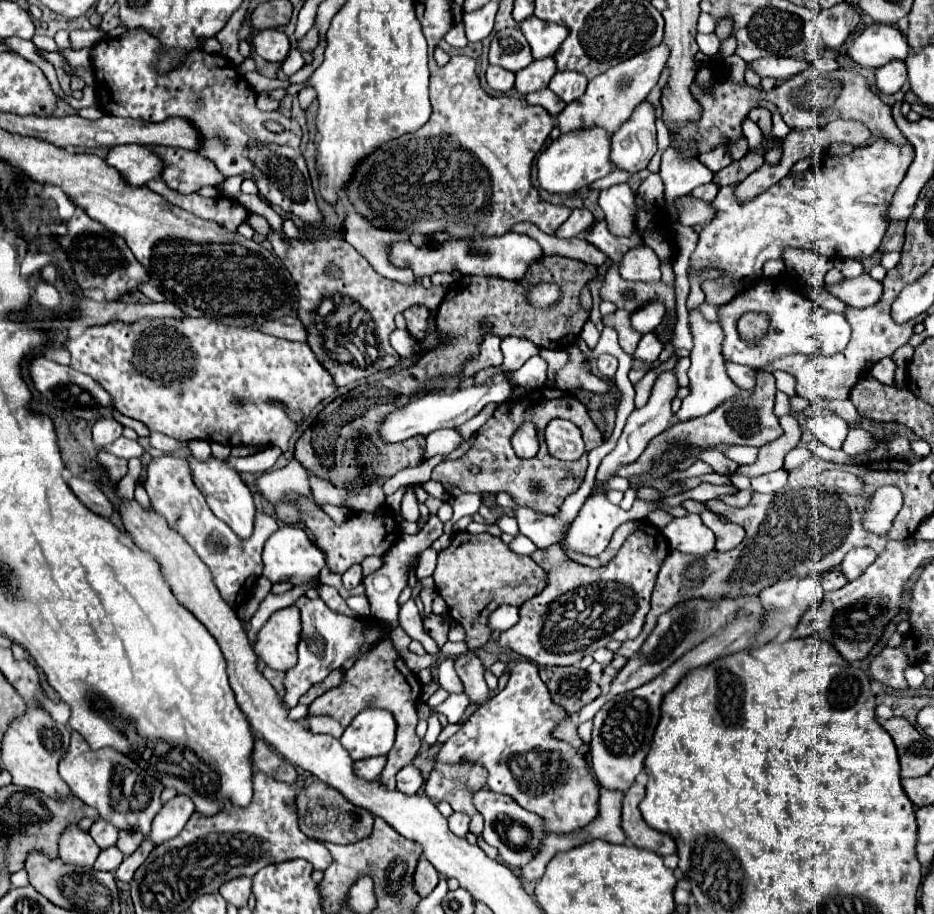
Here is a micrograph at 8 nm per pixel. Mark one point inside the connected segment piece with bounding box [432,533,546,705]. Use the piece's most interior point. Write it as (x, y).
(477, 574)

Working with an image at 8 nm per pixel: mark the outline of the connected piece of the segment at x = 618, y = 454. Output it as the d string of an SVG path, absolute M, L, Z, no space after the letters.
M674 369L662 371L662 373L656 377L656 383L654 383L654 389L652 389L652 395L650 395L648 403L646 403L644 407L632 411L632 415L628 417L626 427L624 427L624 431L622 431L622 437L618 439L618 445L614 447L612 453L608 453L608 455L602 459L602 465L600 465L598 473L596 473L596 479L604 481L604 479L612 477L620 465L624 465L624 463L634 463L634 461L642 455L642 451L646 449L646 445L650 443L650 439L654 439L656 435L660 435L662 431L666 431L666 429L670 427L670 421L672 421L672 417L674 417L674 413L672 413L672 409L670 409L670 403L672 403L672 399L676 397L678 389L680 389L680 385L678 385L678 381L676 381Z

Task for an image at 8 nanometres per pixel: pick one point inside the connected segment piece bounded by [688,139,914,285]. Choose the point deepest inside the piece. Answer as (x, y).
(836, 206)

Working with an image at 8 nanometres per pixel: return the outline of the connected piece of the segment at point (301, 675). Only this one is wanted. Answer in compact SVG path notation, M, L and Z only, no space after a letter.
M300 597L294 603L300 609L300 619L302 619L302 633L298 641L298 663L286 671L284 677L284 703L288 709L296 707L298 699L316 683L322 683L330 671L340 669L348 657L362 657L366 651L372 649L376 641L382 637L382 627L370 623L368 631L356 629L356 619L350 619L342 613L332 611L322 599L308 599Z

